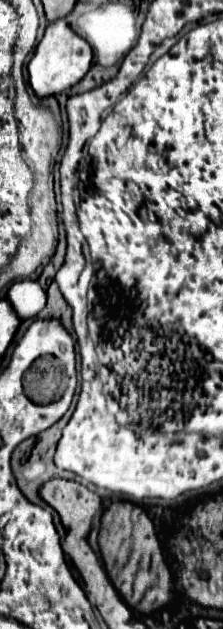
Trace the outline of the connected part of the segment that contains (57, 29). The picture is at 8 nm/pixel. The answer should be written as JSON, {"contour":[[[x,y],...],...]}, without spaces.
{"contour":[[[58,19],[56,23],[50,23],[46,27],[46,33],[36,49],[36,53],[32,55],[30,63],[28,63],[28,73],[30,73],[30,87],[34,89],[38,99],[44,97],[56,97],[62,91],[74,87],[90,69],[92,65],[92,47],[80,39],[68,25],[64,19]]]}

